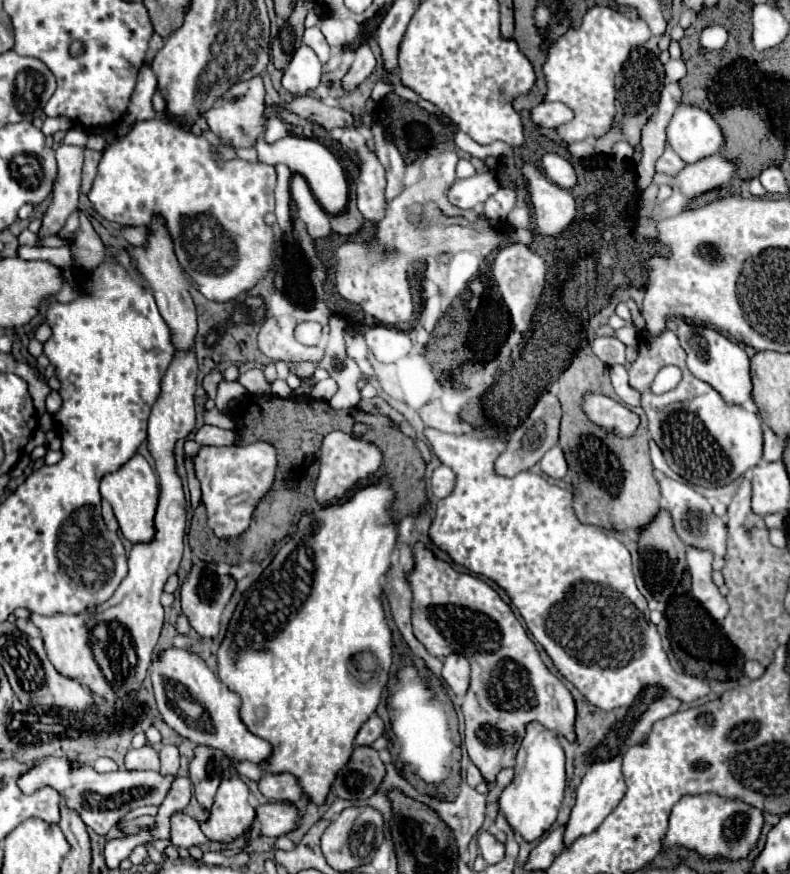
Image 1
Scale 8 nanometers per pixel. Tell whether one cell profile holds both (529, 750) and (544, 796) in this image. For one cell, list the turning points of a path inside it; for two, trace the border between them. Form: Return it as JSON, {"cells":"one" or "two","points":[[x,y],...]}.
{"cells":"one","points":[[541,773]]}

